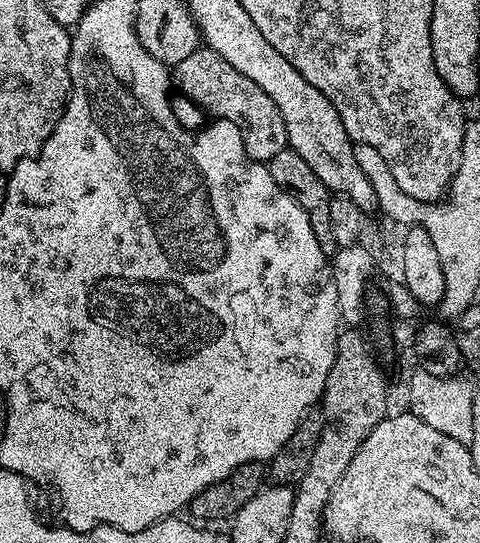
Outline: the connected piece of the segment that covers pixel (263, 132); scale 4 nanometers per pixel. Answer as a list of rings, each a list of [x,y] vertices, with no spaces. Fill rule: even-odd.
[[[207,46],[196,48],[190,58],[182,58],[182,62],[175,65],[174,84],[180,87],[186,99],[193,100],[202,111],[209,112],[209,117],[234,122],[250,158],[267,162],[288,147],[286,122],[282,114],[278,114],[278,106],[274,106],[274,101],[258,87],[258,82],[250,82],[246,74],[238,74],[222,54],[214,54],[214,50]]]

